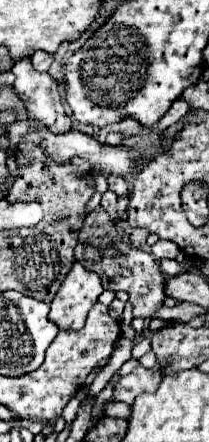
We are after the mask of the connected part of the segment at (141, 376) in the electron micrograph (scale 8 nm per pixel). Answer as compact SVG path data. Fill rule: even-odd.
M135 368L131 374L121 376L117 388L115 388L115 400L121 400L125 404L133 404L133 400L143 392L155 392L161 384L163 376L155 368Z

